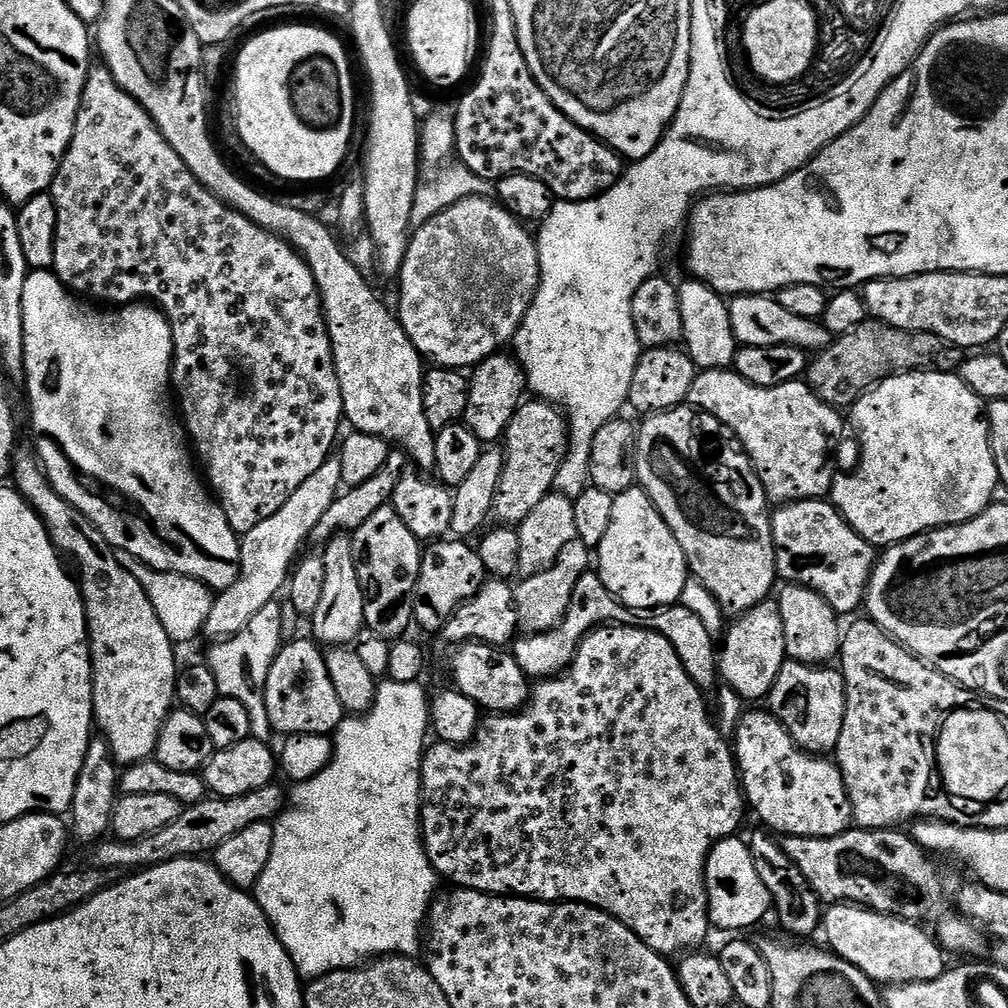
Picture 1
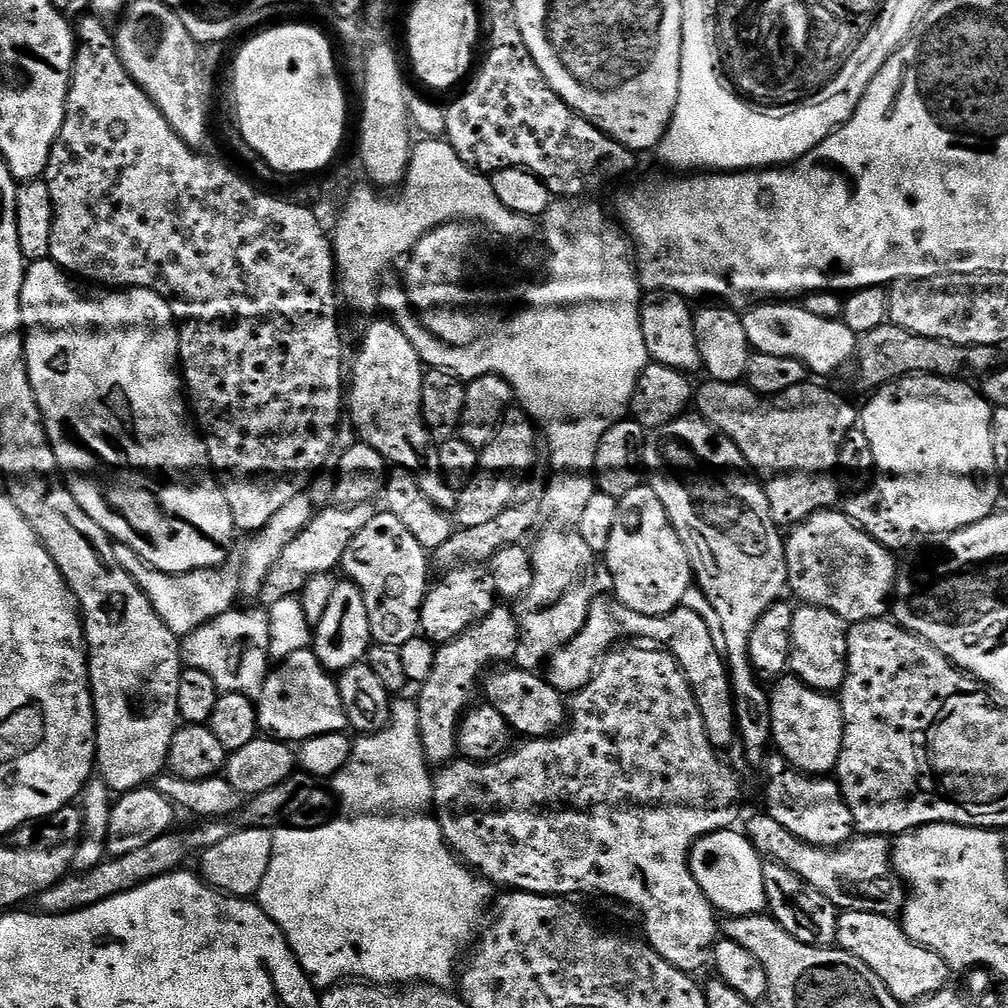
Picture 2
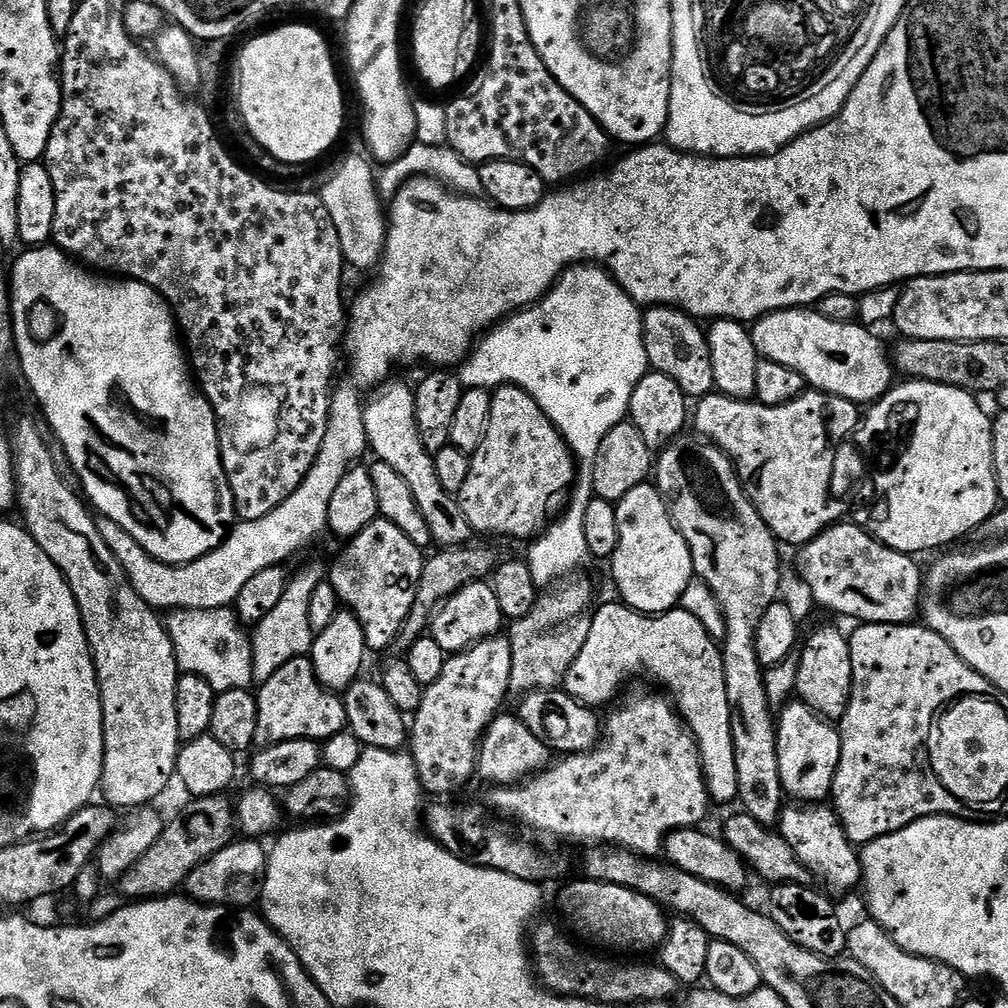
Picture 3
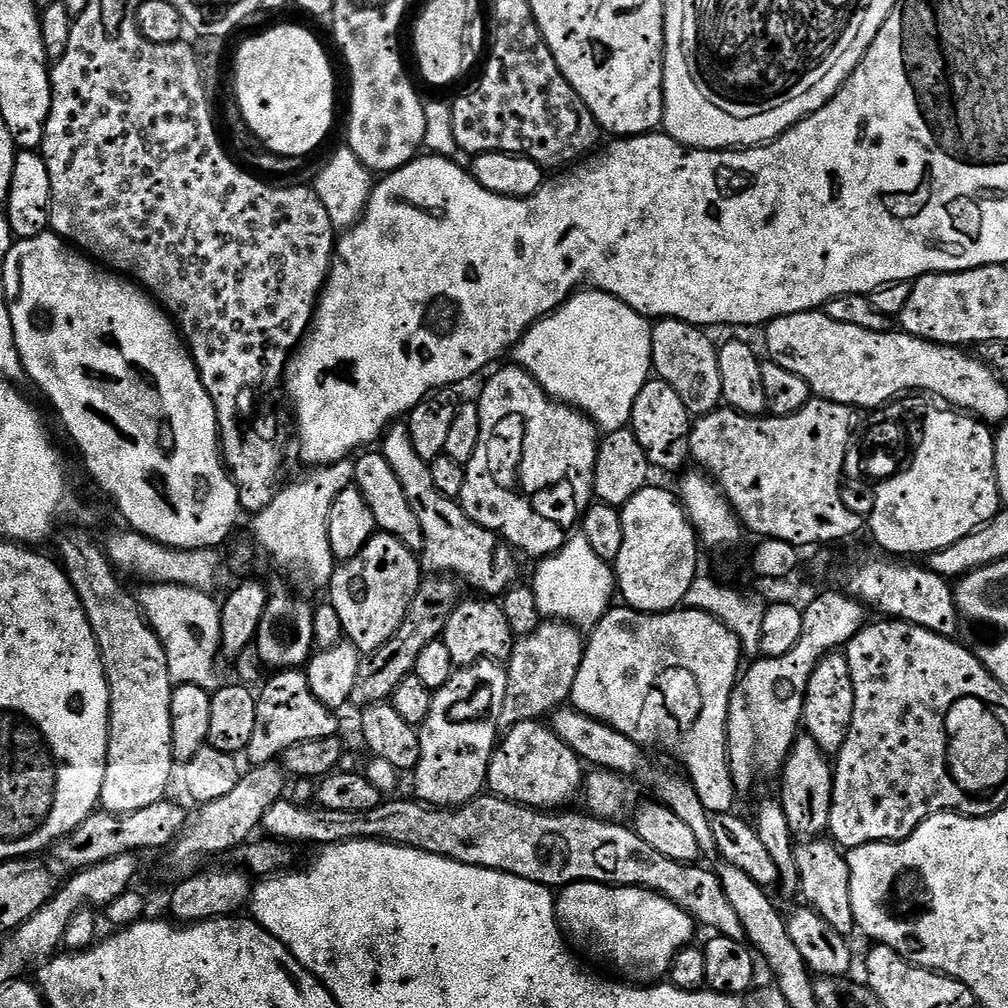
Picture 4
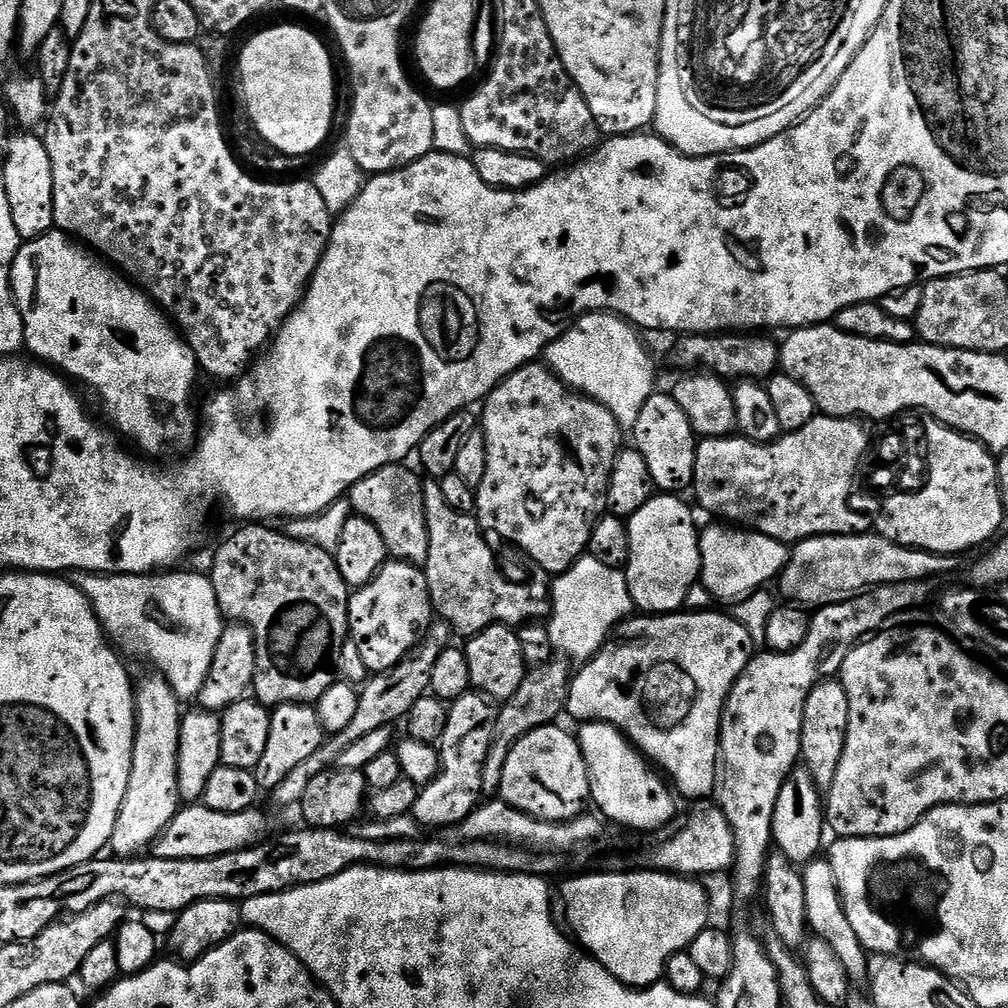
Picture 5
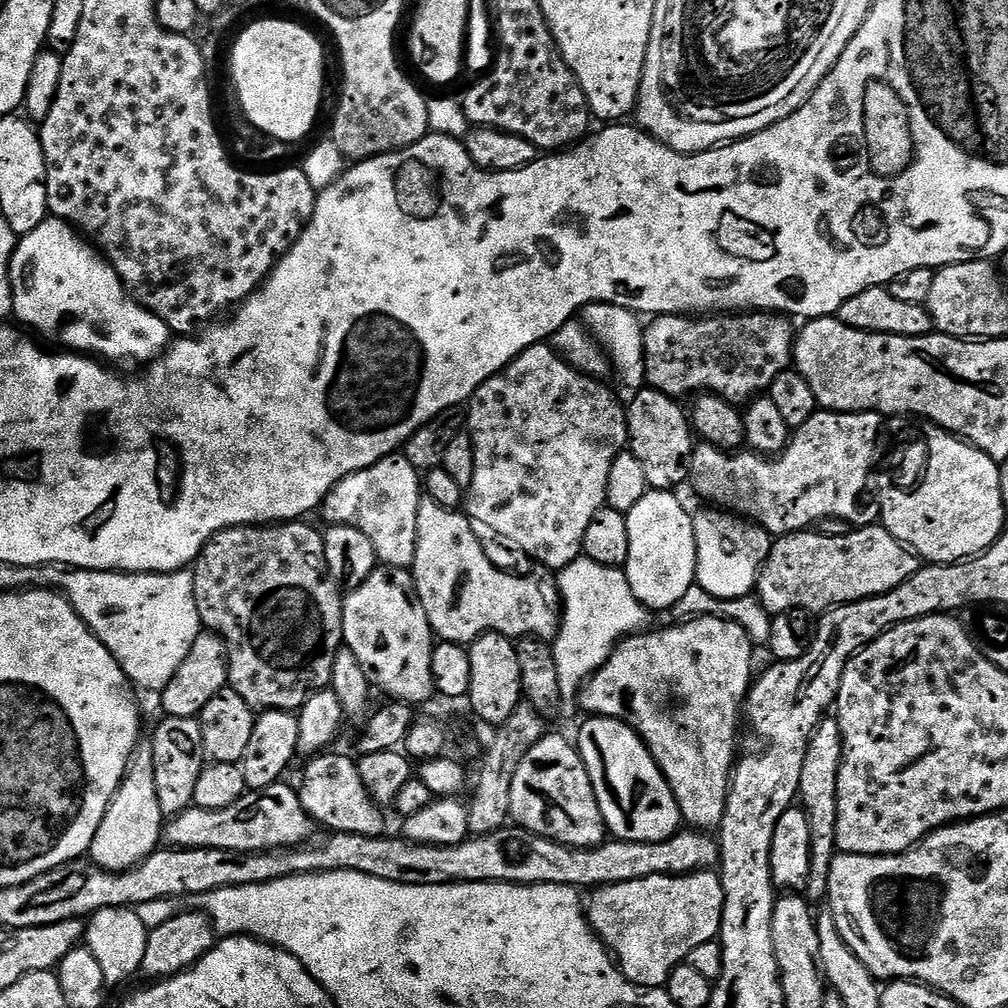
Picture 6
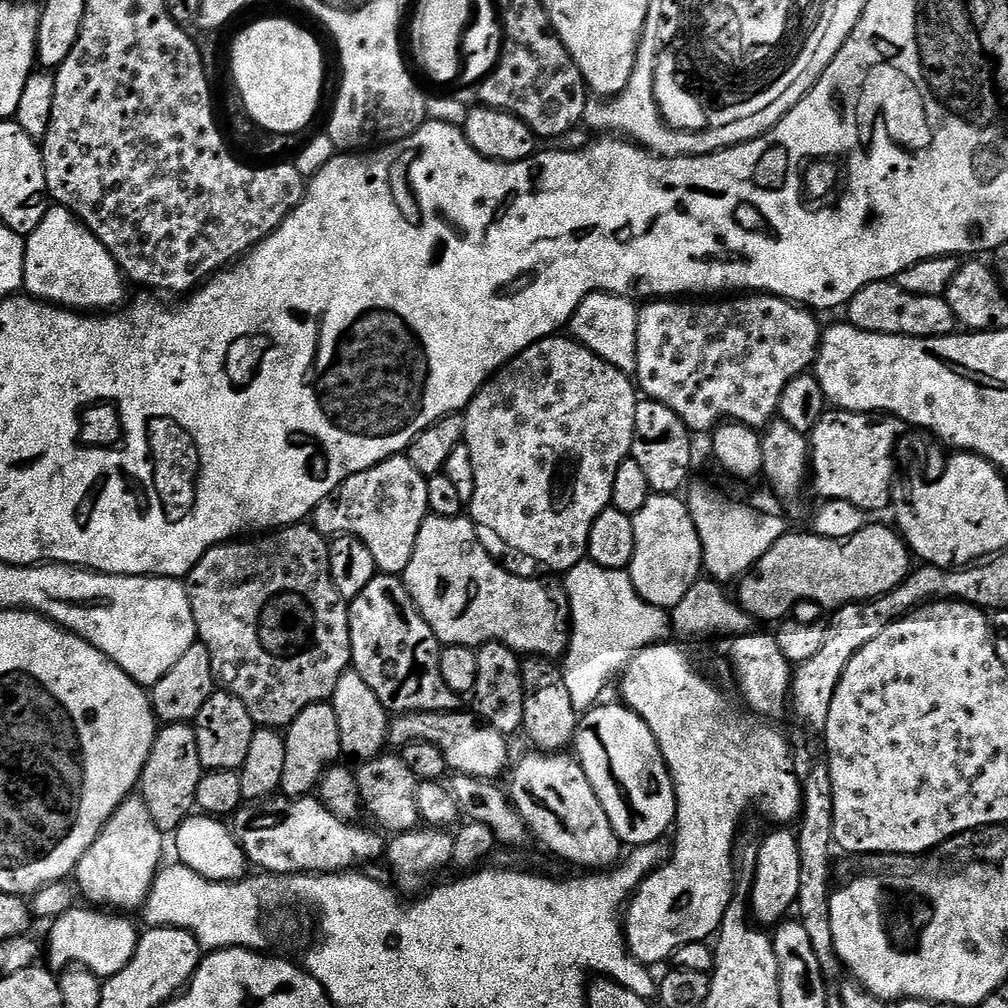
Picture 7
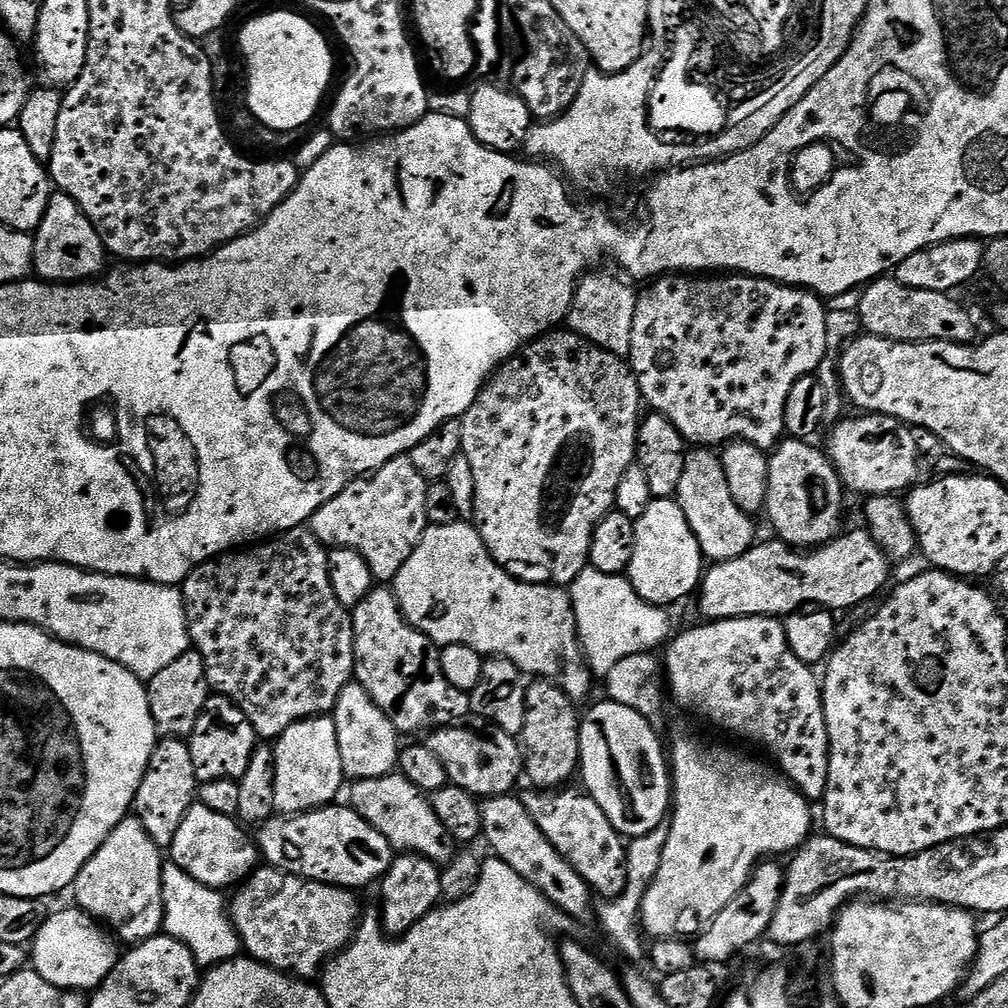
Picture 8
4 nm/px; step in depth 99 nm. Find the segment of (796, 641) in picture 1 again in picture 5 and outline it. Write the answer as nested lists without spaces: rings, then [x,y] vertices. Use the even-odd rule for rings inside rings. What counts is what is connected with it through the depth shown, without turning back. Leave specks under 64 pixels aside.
[[[839,679],[823,680],[810,692],[810,698],[806,698],[800,743],[803,767],[808,769],[810,778],[821,790],[834,786],[834,774],[838,774],[838,762],[842,762],[842,750],[846,750],[846,726],[850,726],[850,702],[846,699],[846,690]]]

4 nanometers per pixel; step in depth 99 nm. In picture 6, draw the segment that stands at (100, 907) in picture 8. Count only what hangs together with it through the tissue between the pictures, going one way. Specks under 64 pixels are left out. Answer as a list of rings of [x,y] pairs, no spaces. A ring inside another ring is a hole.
[[[137,755],[124,774],[90,849],[90,859],[107,872],[125,872],[157,851],[162,844],[166,817],[158,806],[158,786],[154,786],[154,762],[151,755]],[[161,840],[161,844],[160,844]]]

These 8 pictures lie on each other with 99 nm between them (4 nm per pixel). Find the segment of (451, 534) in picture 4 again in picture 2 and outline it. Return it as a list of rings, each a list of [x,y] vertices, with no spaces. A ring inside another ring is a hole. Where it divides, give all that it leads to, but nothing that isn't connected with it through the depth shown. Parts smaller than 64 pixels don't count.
[[[387,318],[373,319],[368,329],[364,332],[364,337],[360,340],[360,349],[356,352],[356,357],[350,360],[350,379],[346,384],[346,408],[352,411],[351,427],[355,435],[363,443],[374,446],[378,454],[388,461],[389,465],[405,468],[414,474],[422,494],[434,502],[444,512],[449,514],[456,511],[457,489],[450,487],[446,478],[442,474],[442,466],[438,462],[438,448],[428,433],[426,422],[422,418],[422,382],[424,381],[425,367],[420,363],[418,353],[414,346],[410,346],[406,334],[398,330],[398,326]]]

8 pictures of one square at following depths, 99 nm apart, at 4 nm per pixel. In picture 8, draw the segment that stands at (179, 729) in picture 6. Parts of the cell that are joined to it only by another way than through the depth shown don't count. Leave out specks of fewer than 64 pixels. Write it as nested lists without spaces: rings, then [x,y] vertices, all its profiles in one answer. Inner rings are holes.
[[[164,738],[157,743],[142,782],[136,791],[134,814],[146,828],[146,834],[161,850],[168,850],[181,835],[186,814],[198,800],[198,781],[190,746],[184,738]]]

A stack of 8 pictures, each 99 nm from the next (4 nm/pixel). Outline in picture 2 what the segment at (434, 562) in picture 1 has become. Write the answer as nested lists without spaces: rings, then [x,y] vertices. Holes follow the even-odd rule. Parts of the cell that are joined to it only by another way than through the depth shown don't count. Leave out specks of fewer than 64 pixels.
[[[461,564],[443,573],[440,584],[433,583],[424,595],[420,607],[420,632],[427,640],[439,646],[459,636],[466,628],[478,623],[486,613],[497,607],[491,571],[482,564]]]

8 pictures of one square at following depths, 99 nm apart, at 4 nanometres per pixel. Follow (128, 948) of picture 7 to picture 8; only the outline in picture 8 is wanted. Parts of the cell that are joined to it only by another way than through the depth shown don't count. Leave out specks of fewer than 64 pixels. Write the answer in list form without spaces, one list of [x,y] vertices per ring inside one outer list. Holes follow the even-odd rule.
[[[80,909],[53,911],[33,940],[30,964],[33,971],[62,992],[92,992],[116,967],[120,957],[117,947],[119,945],[105,934],[101,925]]]

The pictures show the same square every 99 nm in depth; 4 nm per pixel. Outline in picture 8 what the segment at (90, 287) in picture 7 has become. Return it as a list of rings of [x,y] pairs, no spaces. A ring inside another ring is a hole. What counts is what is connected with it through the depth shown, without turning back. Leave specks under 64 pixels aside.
[[[53,191],[48,199],[46,214],[36,227],[32,241],[32,267],[41,280],[53,284],[75,284],[99,277],[105,271],[106,249],[98,230],[82,214],[78,202],[64,192]]]

